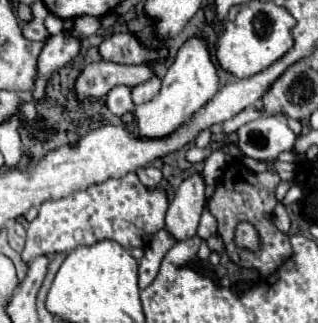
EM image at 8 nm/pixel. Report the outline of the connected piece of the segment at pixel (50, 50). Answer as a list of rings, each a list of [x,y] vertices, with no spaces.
[[[67,20],[63,26],[63,32],[57,36],[51,36],[39,56],[39,76],[35,80],[35,88],[33,88],[33,98],[41,100],[45,96],[45,84],[47,78],[51,76],[51,72],[63,64],[69,64],[81,48],[81,40],[71,36],[71,28],[73,28],[73,20]]]

